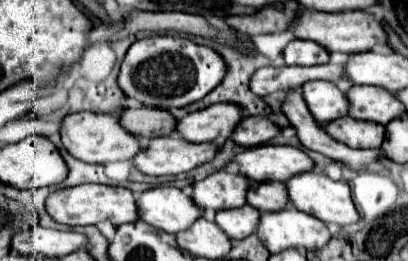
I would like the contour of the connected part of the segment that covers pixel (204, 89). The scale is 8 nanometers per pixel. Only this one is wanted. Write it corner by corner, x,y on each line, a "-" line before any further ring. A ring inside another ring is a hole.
155,35
147,39
135,41
117,75
119,89
125,97
137,99
141,105
157,107
157,109
171,109
171,107
185,107
203,99
219,81
225,77
225,63
223,59
209,47
197,45
187,37
171,37
171,35

